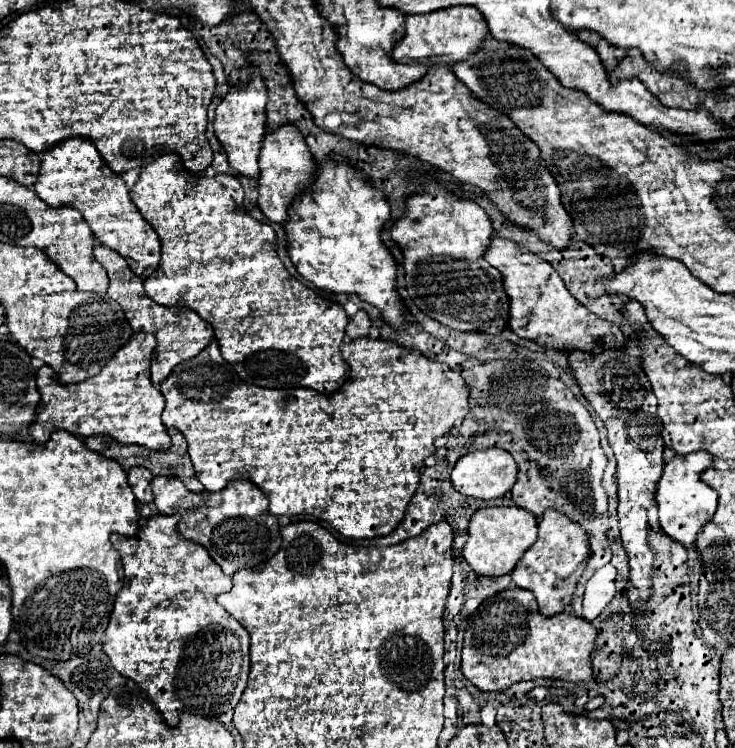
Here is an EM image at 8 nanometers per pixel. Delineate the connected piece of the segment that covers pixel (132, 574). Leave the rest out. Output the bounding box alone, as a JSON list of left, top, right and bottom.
[102,514,250,726]

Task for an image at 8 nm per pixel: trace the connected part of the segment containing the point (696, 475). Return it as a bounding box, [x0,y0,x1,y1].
[656,450,718,546]

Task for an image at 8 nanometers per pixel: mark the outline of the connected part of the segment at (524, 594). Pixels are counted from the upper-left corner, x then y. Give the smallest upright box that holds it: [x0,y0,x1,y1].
[460,588,596,690]

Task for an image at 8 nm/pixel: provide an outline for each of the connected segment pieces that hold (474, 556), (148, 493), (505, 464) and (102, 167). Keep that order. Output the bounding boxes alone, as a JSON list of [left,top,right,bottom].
[[462,508,536,576],[128,468,154,504],[450,448,518,500],[34,136,160,278]]

